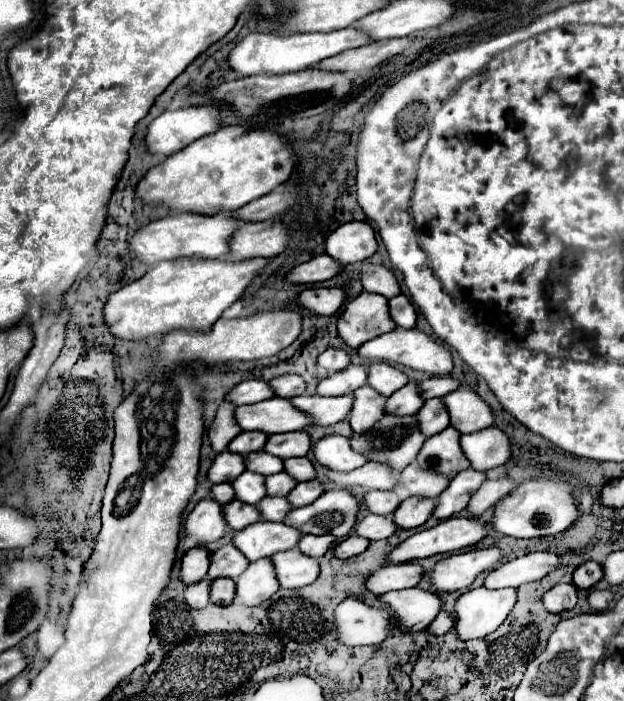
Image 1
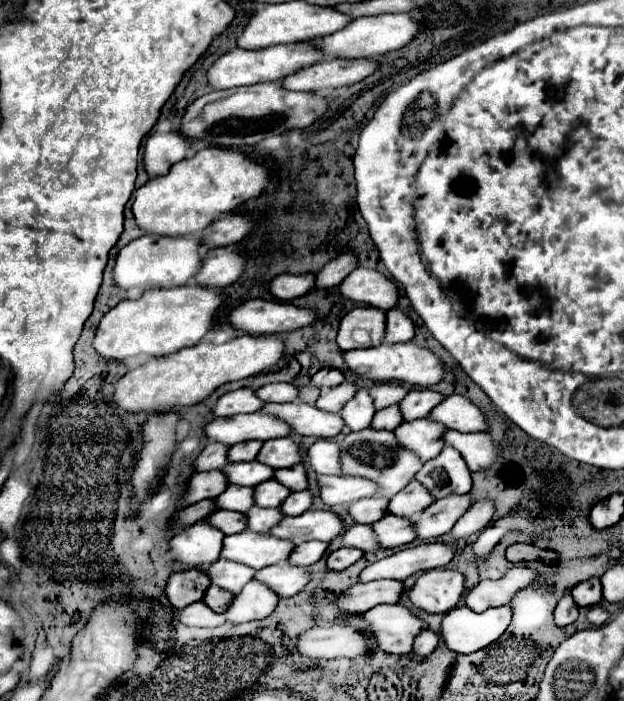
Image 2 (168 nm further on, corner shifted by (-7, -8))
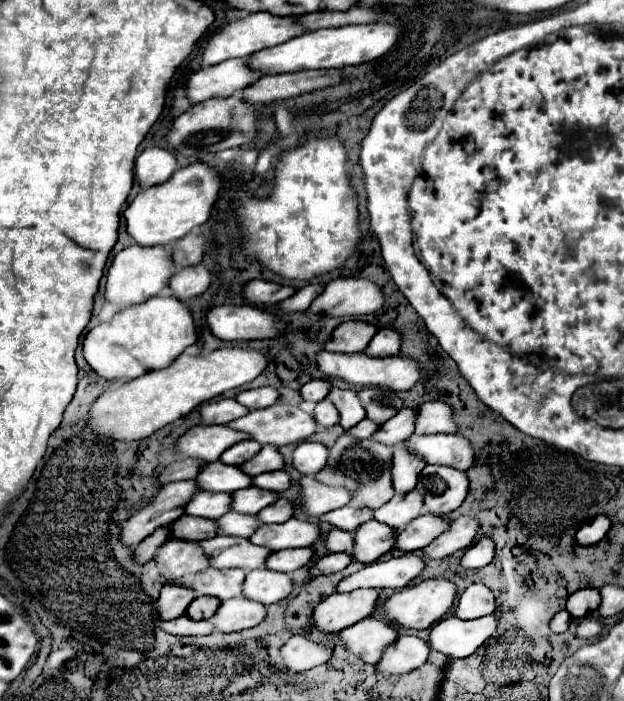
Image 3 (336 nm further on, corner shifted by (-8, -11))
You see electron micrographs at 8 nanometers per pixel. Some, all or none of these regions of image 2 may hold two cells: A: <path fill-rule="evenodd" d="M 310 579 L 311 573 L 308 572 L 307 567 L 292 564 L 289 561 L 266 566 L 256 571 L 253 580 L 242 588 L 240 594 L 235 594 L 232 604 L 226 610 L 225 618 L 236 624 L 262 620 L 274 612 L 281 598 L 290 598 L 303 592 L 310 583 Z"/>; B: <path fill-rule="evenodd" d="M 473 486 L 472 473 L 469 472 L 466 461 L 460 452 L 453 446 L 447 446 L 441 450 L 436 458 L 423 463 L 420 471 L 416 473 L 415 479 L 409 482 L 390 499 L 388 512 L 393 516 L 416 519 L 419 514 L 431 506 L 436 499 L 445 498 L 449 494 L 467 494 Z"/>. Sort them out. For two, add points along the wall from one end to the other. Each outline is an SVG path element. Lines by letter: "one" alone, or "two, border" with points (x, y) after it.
A: two, border (253, 578), (256, 577), (262, 580), (280, 598)
B: two, border (415, 479), (426, 488), (436, 498)

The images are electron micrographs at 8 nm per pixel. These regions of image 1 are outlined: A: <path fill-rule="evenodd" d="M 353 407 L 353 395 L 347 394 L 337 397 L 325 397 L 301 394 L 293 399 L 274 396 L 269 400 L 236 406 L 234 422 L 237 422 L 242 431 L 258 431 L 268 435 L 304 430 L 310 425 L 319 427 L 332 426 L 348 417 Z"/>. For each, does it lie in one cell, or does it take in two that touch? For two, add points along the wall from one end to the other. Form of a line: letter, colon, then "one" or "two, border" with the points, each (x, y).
A: two, border (290, 399), (294, 405), (309, 416), (312, 424)

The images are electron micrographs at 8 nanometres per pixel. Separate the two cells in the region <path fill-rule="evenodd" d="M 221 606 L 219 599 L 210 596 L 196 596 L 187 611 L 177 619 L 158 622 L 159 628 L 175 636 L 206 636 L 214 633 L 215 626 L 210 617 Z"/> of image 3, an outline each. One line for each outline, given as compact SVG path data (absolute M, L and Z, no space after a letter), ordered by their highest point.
M196 596L196 599L193 599L187 607L184 615L195 621L210 620L219 606L221 606L219 599L210 596Z
M184 614L171 621L159 621L158 626L166 633L175 636L206 636L214 633L215 629L210 620L195 621Z

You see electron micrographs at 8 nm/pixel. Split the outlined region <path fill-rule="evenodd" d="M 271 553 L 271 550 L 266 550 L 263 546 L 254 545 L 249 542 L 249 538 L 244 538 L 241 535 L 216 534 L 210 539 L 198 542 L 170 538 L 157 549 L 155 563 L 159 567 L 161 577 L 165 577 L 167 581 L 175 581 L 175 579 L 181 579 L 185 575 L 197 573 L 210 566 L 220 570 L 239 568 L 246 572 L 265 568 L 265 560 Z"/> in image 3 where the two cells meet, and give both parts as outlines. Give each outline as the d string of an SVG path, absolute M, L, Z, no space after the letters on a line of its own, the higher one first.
M216 534L210 539L198 541L197 545L209 559L209 566L220 570L239 568L251 572L265 568L265 560L272 553L241 535Z
M173 538L162 543L157 549L155 563L159 567L161 577L165 577L167 581L175 581L210 567L209 559L206 559L197 542Z

